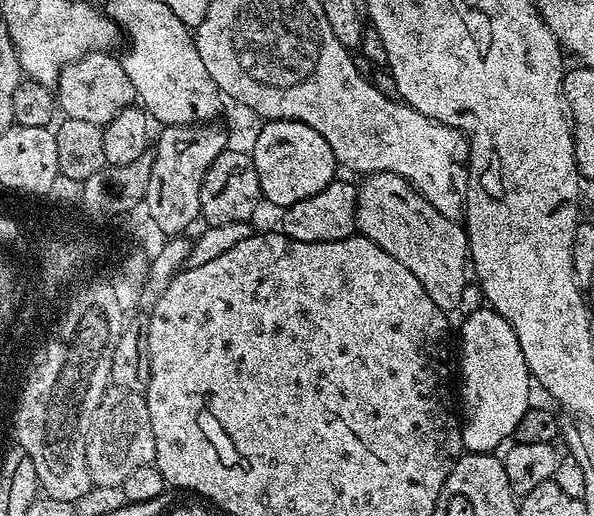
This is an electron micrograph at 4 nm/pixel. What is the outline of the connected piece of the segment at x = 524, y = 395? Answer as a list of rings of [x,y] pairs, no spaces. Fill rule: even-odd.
[[[480,307],[477,311],[466,314],[463,320],[463,393],[461,389],[461,401],[467,404],[467,417],[465,413],[465,420],[462,422],[461,428],[463,431],[463,448],[469,453],[489,453],[498,450],[498,445],[503,440],[510,438],[515,432],[517,423],[521,423],[521,415],[525,415],[525,411],[532,404],[531,401],[531,385],[533,386],[533,378],[531,372],[527,370],[525,363],[525,355],[521,351],[521,343],[517,339],[517,335],[513,331],[513,327],[508,323],[500,313],[495,312],[490,307]]]

